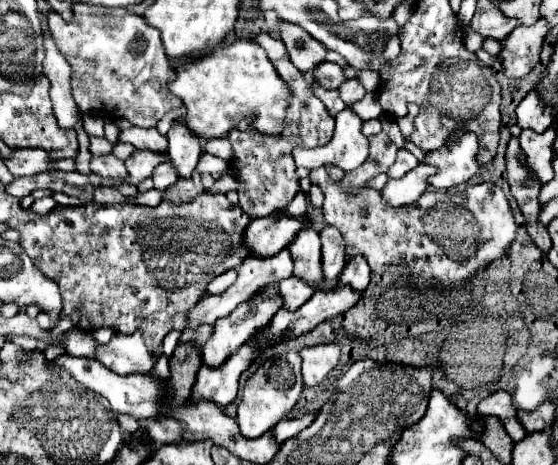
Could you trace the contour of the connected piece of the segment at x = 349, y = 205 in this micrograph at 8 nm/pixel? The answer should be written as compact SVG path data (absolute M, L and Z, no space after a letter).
M381 131L369 137L369 149L367 161L347 173L343 181L333 181L325 167L313 169L309 175L311 183L319 185L325 193L325 221L343 235L349 259L365 255L369 267L377 273L385 271L389 265L403 265L425 281L435 279L443 285L451 285L455 281L465 281L471 273L491 265L507 251L515 239L517 225L501 187L487 181L467 187L455 197L447 193L439 197L439 191L425 191L413 205L389 207L381 199L381 193L367 189L365 183L389 169L395 161L397 145Z

